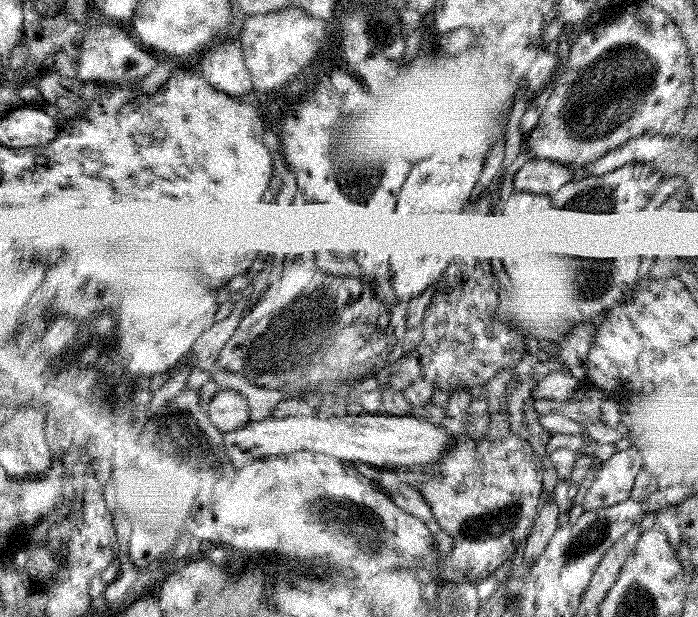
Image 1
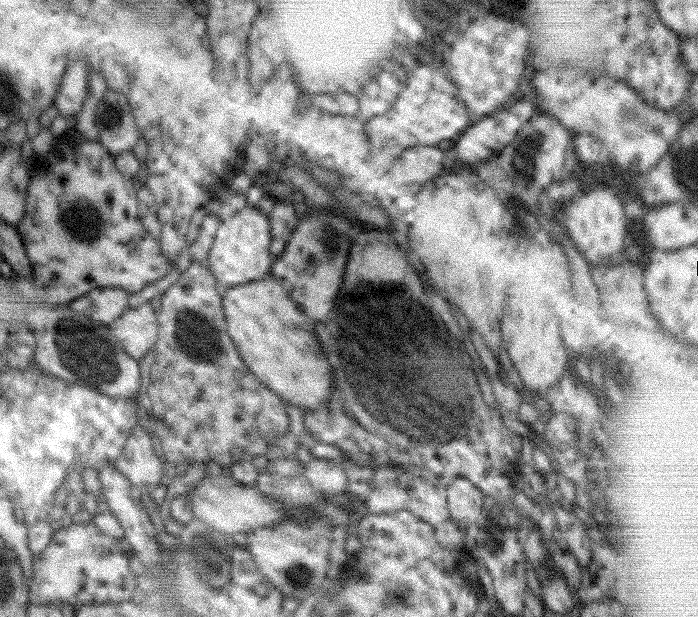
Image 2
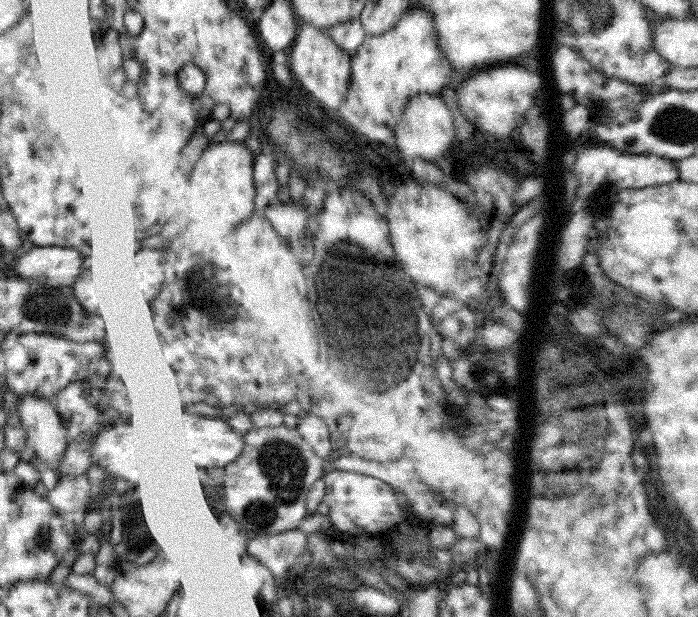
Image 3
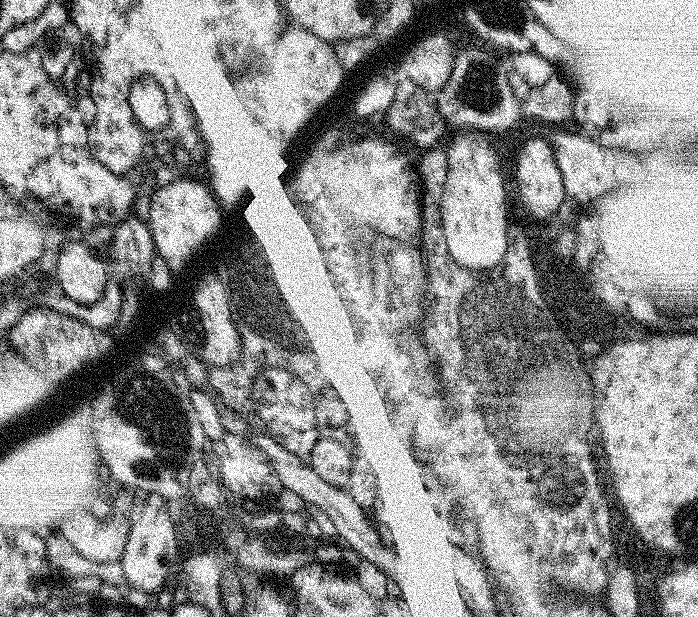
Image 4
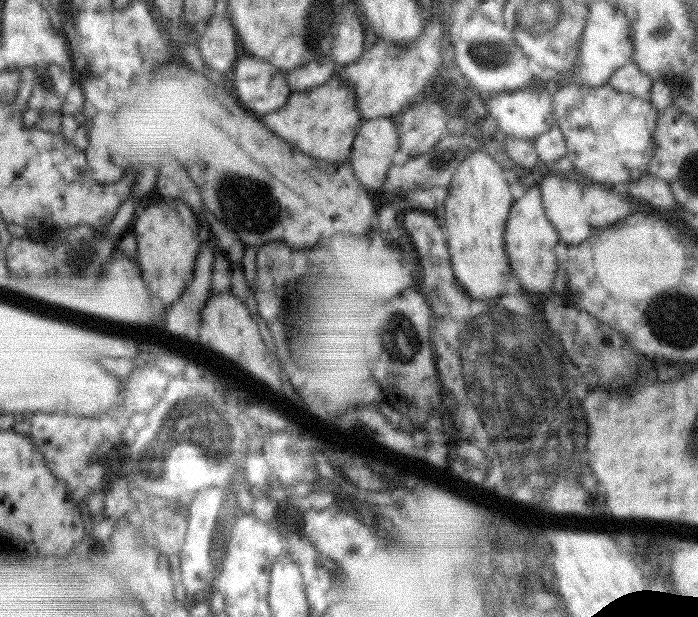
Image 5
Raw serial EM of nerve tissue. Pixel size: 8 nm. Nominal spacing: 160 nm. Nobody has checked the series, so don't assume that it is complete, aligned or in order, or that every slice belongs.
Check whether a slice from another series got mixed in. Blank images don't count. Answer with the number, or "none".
none

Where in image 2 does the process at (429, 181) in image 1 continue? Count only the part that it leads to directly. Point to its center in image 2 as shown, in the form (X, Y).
(275, 340)

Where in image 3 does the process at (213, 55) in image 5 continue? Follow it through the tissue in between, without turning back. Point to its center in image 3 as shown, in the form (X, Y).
(278, 25)

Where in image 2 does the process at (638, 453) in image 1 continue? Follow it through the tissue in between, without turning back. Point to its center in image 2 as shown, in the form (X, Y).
(82, 566)

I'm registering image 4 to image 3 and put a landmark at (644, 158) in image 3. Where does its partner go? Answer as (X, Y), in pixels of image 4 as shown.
(626, 137)

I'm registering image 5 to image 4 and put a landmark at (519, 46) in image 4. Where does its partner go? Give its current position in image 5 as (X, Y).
(524, 83)

